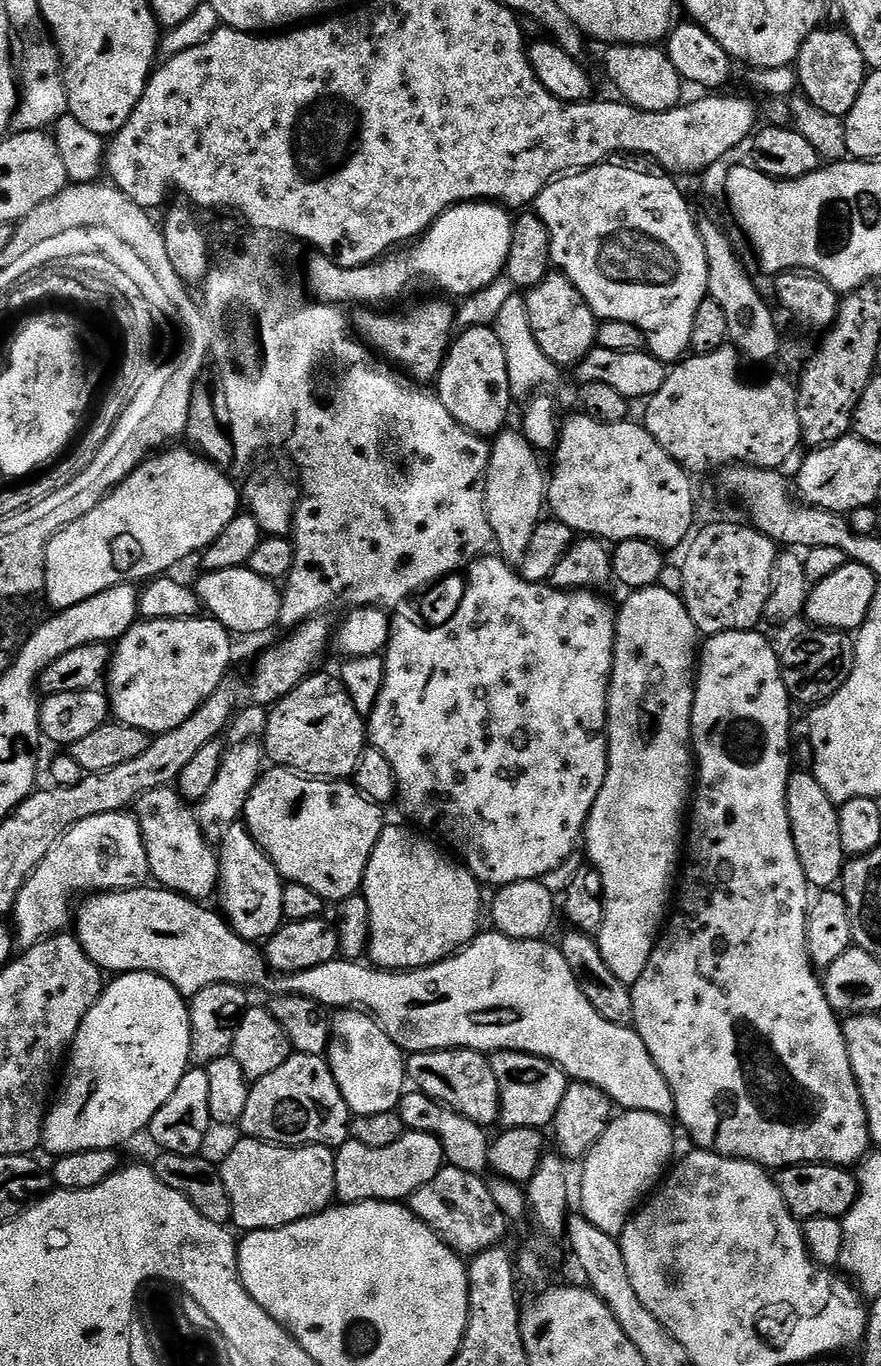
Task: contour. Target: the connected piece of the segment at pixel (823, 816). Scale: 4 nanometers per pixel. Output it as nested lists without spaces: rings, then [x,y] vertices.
[[[793,771],[786,786],[786,810],[790,818],[790,834],[798,850],[798,862],[806,874],[809,885],[816,890],[828,890],[841,883],[846,854],[842,850],[842,834],[838,830],[839,807],[818,786],[811,771]]]

